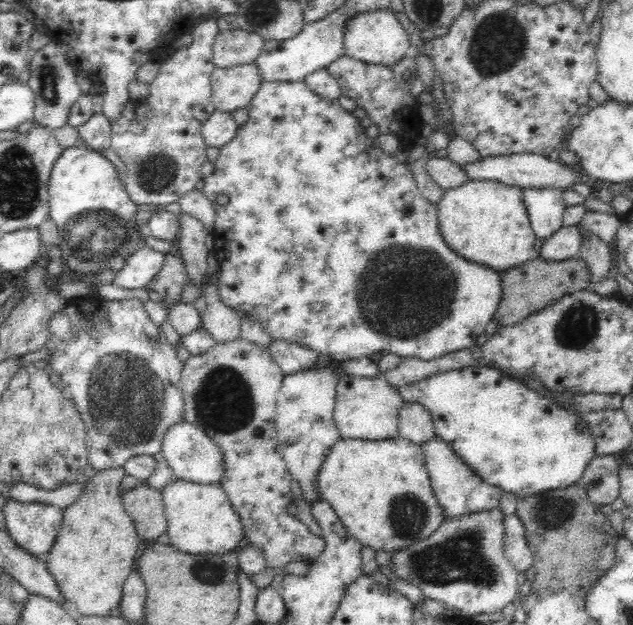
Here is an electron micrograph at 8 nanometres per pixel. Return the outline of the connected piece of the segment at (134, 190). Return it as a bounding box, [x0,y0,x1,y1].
[111,30,215,206]

